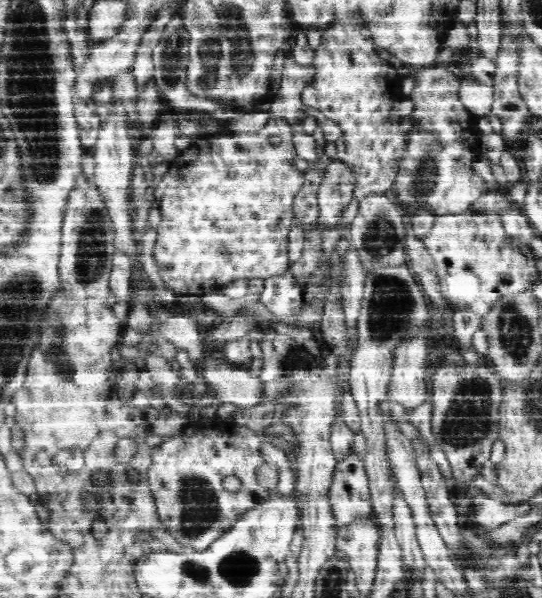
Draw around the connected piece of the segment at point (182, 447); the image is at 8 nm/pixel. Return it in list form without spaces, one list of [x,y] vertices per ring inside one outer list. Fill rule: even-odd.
[[[233,417],[189,422],[179,435],[152,447],[152,461],[148,467],[148,485],[159,521],[175,541],[191,549],[207,549],[241,515],[271,496],[293,496],[297,489],[296,476],[285,452],[267,442],[262,431],[239,425]],[[263,459],[269,459],[279,468],[279,485],[274,491],[261,488],[255,478],[255,469]],[[228,474],[236,475],[242,482],[237,493],[223,488],[223,478]]]

